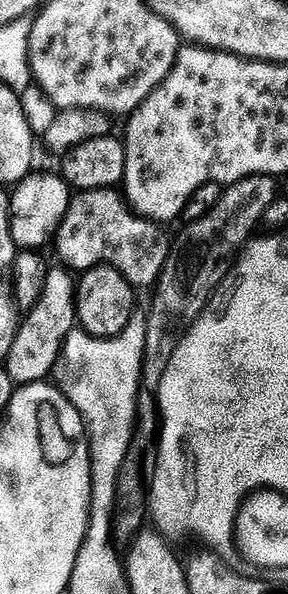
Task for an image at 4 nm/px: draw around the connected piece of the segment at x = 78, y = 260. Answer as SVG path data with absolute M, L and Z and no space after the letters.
M116 188L77 191L54 237L54 249L60 255L59 263L69 270L83 274L99 264L109 264L137 289L151 289L172 250L173 241L170 236L168 240L164 228L163 223L138 215L123 191Z

